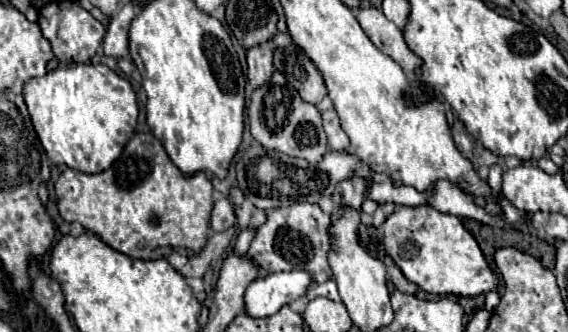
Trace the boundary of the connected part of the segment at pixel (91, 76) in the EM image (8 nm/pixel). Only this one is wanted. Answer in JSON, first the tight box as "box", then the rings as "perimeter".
{"box":[24,64,138,174],"perimeter":[[[76,64],[68,68],[56,68],[42,78],[32,78],[24,86],[24,100],[34,124],[34,130],[54,164],[66,164],[72,170],[84,174],[98,174],[122,154],[126,146],[126,122],[128,122],[128,140],[136,128],[138,118],[138,104],[136,94],[130,82],[118,76],[108,66],[94,66],[94,64]]]}

